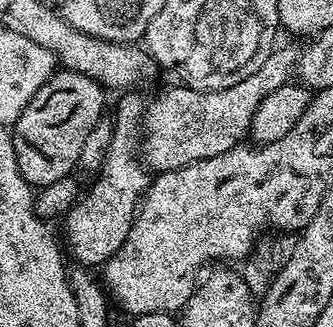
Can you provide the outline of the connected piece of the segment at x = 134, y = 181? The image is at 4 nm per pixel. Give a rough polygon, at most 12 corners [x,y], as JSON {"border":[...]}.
{"border":[[123,93],[103,176],[65,216],[69,255],[102,268],[147,193],[148,100]]}

